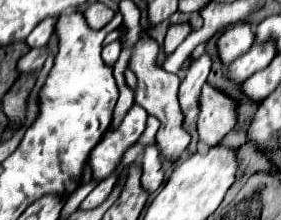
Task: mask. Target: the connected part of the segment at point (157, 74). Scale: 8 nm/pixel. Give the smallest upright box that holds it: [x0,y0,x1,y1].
[129,29,191,161]

